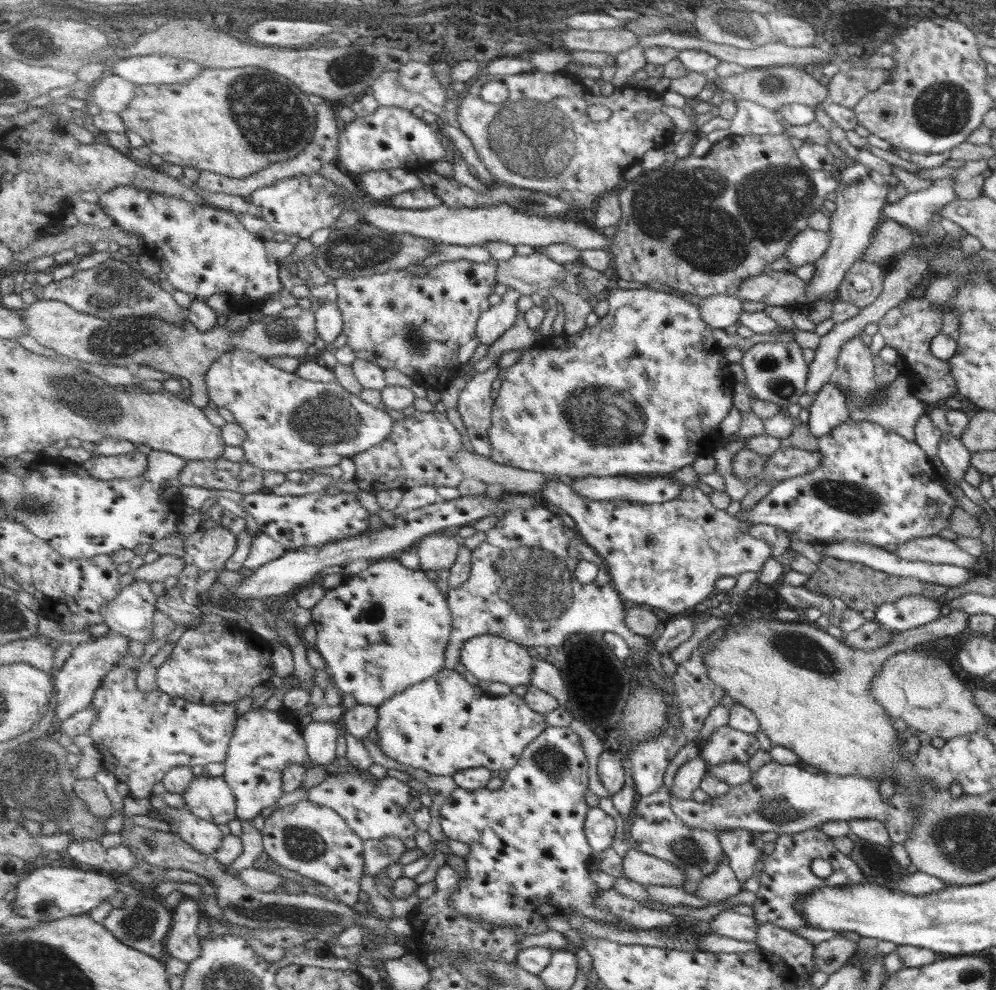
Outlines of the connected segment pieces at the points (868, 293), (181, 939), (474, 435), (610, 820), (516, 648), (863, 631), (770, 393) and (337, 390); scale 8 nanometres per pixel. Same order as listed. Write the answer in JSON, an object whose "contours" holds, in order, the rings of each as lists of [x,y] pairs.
{"contours":[[[[860,260],[854,262],[837,291],[839,300],[852,303],[860,309],[873,304],[883,292],[884,271],[884,265],[881,264]]],[[[184,898],[174,909],[175,926],[167,940],[167,952],[184,962],[193,963],[202,956],[202,940],[199,936],[202,912],[198,900]]],[[[498,365],[473,377],[461,392],[457,407],[475,451],[486,457],[495,454],[491,438],[496,402],[492,398],[492,384],[500,379],[501,370]]],[[[600,806],[592,807],[588,814],[587,836],[596,853],[612,848],[618,832],[616,826],[616,818],[609,812]]],[[[480,635],[468,639],[461,652],[461,662],[480,681],[496,681],[510,686],[530,686],[536,674],[536,658],[530,655],[525,645],[496,635]]],[[[876,619],[866,621],[864,625],[856,631],[842,631],[842,642],[850,648],[860,648],[860,650],[876,650],[884,648],[890,644],[890,640],[895,636],[894,631],[888,631],[888,627],[880,626]]],[[[795,340],[788,342],[760,342],[744,352],[739,362],[746,375],[746,383],[752,390],[752,396],[778,404],[780,407],[796,404],[800,396],[806,393],[809,364],[805,362],[802,348]]],[[[234,348],[226,352],[213,366],[207,375],[207,385],[211,400],[219,406],[230,410],[237,422],[248,431],[248,440],[244,443],[245,460],[256,467],[267,470],[306,472],[326,466],[340,466],[342,460],[355,457],[375,446],[385,444],[388,436],[399,429],[386,410],[365,402],[359,395],[350,392],[339,382],[320,382],[303,378],[297,373],[288,372],[270,364],[256,352]]]]}

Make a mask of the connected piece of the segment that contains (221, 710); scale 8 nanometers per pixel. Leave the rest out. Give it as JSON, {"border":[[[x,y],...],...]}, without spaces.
{"border":[[[122,661],[106,675],[104,684],[96,691],[96,698],[91,706],[98,719],[93,724],[90,734],[106,760],[105,769],[130,787],[130,795],[133,798],[152,798],[156,784],[163,782],[174,768],[206,767],[212,762],[225,763],[230,756],[231,741],[235,739],[240,716],[236,714],[234,703],[200,705],[173,697],[160,688],[144,691],[139,685],[138,669]]]}

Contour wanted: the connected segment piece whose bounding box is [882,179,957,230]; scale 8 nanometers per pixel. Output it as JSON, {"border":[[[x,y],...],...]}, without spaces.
{"border":[[[953,179],[937,182],[926,190],[906,192],[900,200],[882,207],[882,220],[894,220],[913,230],[926,230],[930,216],[957,198],[950,184]]]}

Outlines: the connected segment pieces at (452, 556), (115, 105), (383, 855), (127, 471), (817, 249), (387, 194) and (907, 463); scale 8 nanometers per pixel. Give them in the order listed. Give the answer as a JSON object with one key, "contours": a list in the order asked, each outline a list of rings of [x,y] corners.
{"contours":[[[[426,536],[419,541],[418,552],[422,561],[422,570],[452,570],[460,555],[462,544],[450,536]]],[[[118,74],[108,75],[92,87],[91,94],[95,97],[103,112],[120,114],[130,106],[136,97],[136,85]]],[[[387,837],[383,840],[368,840],[365,842],[367,860],[367,876],[378,876],[386,872],[388,866],[397,864],[398,860],[408,851],[404,840],[399,837]]],[[[136,451],[116,456],[92,456],[82,464],[88,472],[102,480],[142,476],[151,466],[149,455]]],[[[807,227],[800,232],[789,244],[784,254],[796,268],[815,263],[826,253],[831,242],[829,231],[821,232]]],[[[405,168],[367,172],[360,176],[358,183],[369,199],[379,203],[388,202],[403,192],[424,187],[420,176]]],[[[848,419],[842,424],[833,428],[828,434],[820,436],[818,439],[818,450],[820,451],[820,466],[814,468],[812,472],[806,472],[802,476],[794,476],[794,478],[788,478],[786,480],[780,480],[772,486],[772,489],[760,502],[758,502],[750,511],[742,511],[736,514],[738,520],[752,521],[756,524],[769,524],[770,526],[777,526],[787,532],[797,532],[804,538],[812,540],[812,542],[834,542],[834,540],[854,540],[854,542],[860,542],[860,544],[872,544],[872,546],[880,546],[884,550],[891,552],[892,549],[896,549],[898,544],[906,543],[910,539],[922,536],[934,536],[938,535],[940,530],[947,529],[950,525],[949,517],[952,514],[954,507],[960,508],[958,503],[954,499],[952,494],[949,494],[942,485],[942,478],[933,466],[931,459],[926,456],[926,453],[915,443],[910,441],[895,432],[888,430],[876,424],[872,421],[854,421]]]]}

